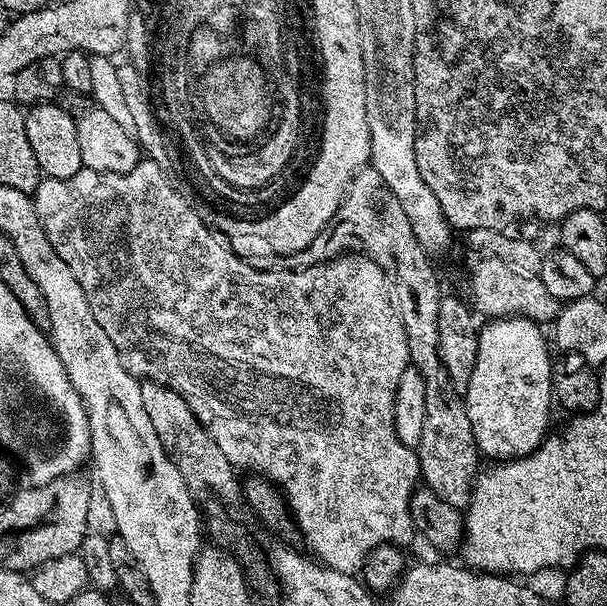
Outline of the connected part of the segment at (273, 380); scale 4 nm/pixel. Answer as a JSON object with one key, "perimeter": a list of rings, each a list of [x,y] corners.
{"perimeter":[[[150,157],[144,158],[124,175],[101,173],[84,167],[68,179],[40,178],[33,198],[35,212],[53,249],[65,265],[73,269],[81,289],[85,289],[89,309],[93,309],[97,325],[109,333],[109,341],[113,341],[121,357],[121,365],[125,365],[129,374],[140,381],[151,380],[161,387],[175,390],[188,403],[213,441],[217,441],[217,449],[225,453],[232,467],[256,467],[256,472],[269,477],[271,483],[281,489],[297,531],[299,527],[304,541],[311,546],[310,554],[317,557],[318,562],[346,575],[355,575],[362,572],[364,559],[375,548],[404,545],[410,541],[413,536],[410,499],[421,483],[419,453],[414,446],[404,443],[395,431],[395,394],[401,377],[409,369],[411,354],[393,291],[387,288],[388,272],[380,264],[363,253],[343,253],[325,263],[316,263],[314,267],[299,267],[295,271],[262,271],[231,252],[227,244],[230,242],[220,232],[208,227],[197,214],[187,202],[186,195],[177,189],[164,164],[156,163]]]}

